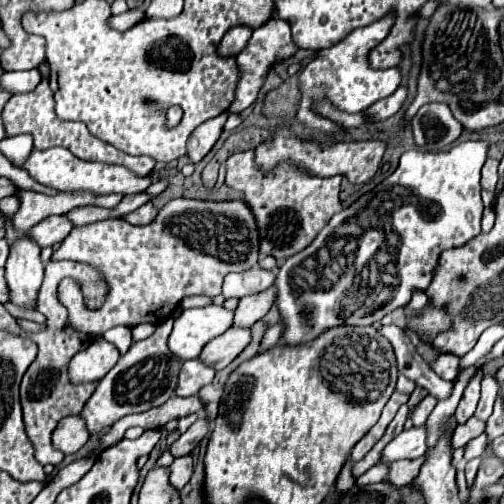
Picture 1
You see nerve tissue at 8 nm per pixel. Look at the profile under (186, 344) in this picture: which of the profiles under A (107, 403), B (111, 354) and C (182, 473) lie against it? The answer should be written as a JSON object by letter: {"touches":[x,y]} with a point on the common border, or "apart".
{"A":{"touches":[167,343]},"B":"apart","C":"apart"}

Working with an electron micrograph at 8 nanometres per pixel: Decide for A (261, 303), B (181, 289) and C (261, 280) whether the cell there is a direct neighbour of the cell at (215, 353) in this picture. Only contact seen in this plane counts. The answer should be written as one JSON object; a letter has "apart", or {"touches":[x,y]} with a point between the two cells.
{"A":{"touches":[240,327]},"B":"apart","C":"apart"}

